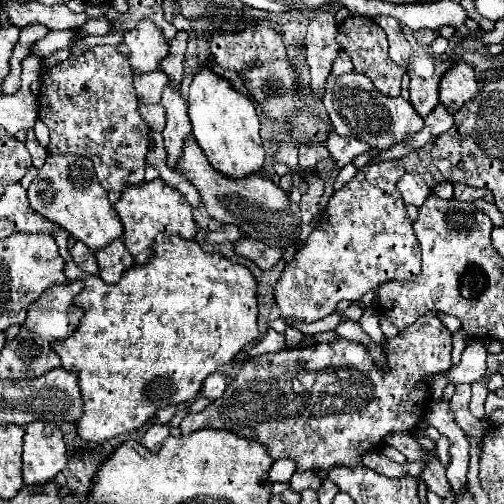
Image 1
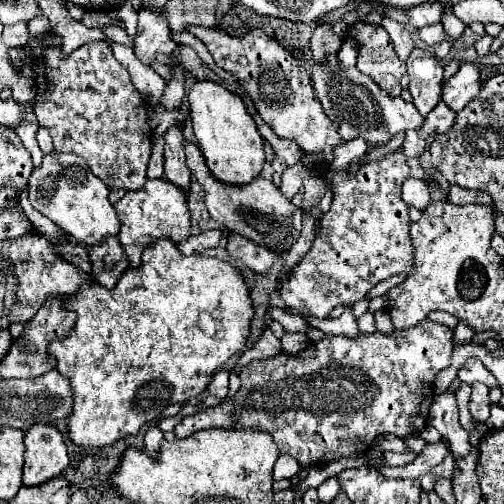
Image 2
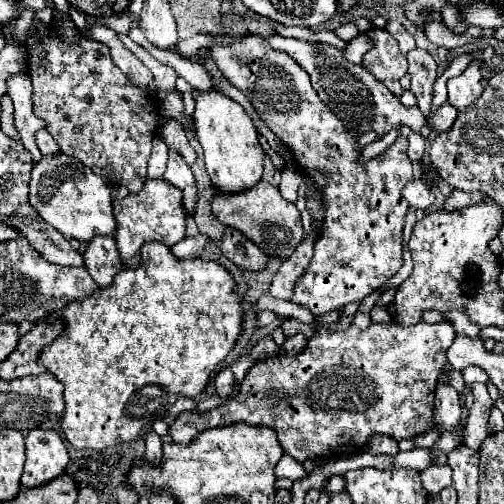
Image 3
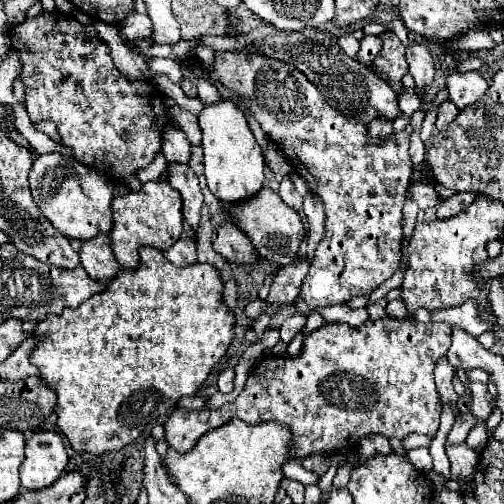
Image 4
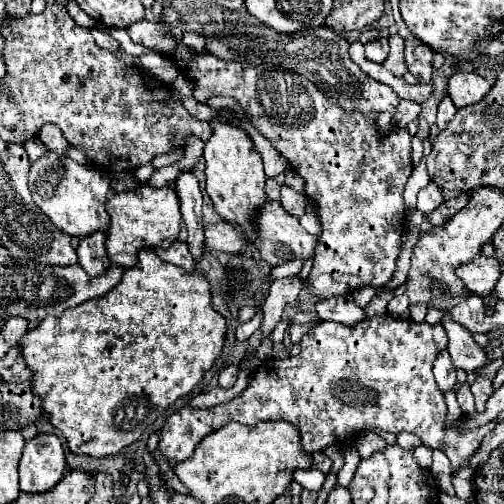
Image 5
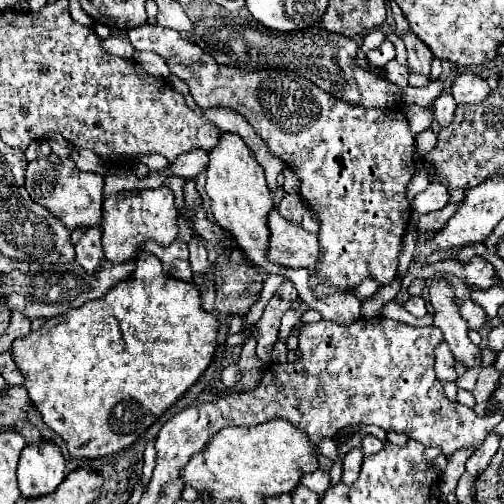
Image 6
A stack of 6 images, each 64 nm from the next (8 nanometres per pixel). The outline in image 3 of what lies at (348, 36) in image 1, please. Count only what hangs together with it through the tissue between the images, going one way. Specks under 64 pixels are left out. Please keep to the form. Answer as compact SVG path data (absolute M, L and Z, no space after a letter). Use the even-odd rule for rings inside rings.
M370 30L368 36L374 40L374 48L364 56L362 66L366 66L394 96L402 94L400 78L408 72L406 56L400 52L398 42L388 30Z

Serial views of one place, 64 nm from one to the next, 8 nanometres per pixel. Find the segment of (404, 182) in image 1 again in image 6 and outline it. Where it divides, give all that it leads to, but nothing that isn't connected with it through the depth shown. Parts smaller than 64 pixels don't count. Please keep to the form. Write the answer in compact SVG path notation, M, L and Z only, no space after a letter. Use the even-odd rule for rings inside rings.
M432 182L424 192L420 192L414 198L414 212L416 214L428 214L444 208L450 202L450 190L442 184Z

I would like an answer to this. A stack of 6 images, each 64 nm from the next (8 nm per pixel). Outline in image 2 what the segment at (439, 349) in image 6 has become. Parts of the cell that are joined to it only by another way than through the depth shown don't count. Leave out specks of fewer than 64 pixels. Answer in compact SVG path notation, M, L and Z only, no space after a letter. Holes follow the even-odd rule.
M446 390L434 398L428 424L450 440L452 454L466 456L466 452L470 450L468 432L458 422L458 402L452 390Z

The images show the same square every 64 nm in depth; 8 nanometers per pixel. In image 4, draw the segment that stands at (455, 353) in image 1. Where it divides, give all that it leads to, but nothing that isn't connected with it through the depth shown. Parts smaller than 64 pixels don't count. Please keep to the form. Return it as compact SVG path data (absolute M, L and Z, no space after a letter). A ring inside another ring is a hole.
M470 300L464 302L460 306L454 308L446 308L446 310L432 310L432 322L450 322L460 326L462 330L466 330L472 336L480 336L486 330L492 330L496 324L488 324L478 316L478 306Z

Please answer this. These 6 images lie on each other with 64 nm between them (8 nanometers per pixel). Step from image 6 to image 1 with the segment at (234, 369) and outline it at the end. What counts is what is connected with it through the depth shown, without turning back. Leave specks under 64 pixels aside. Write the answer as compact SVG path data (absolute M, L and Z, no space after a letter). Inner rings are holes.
M214 372L212 376L208 376L208 380L204 382L204 388L202 388L202 396L210 398L210 400L216 400L224 394L226 390L226 374L222 372Z

